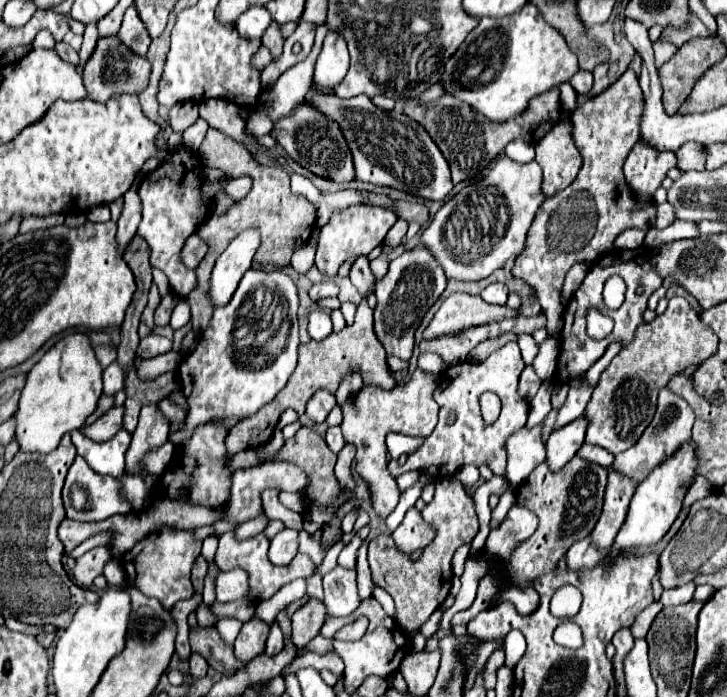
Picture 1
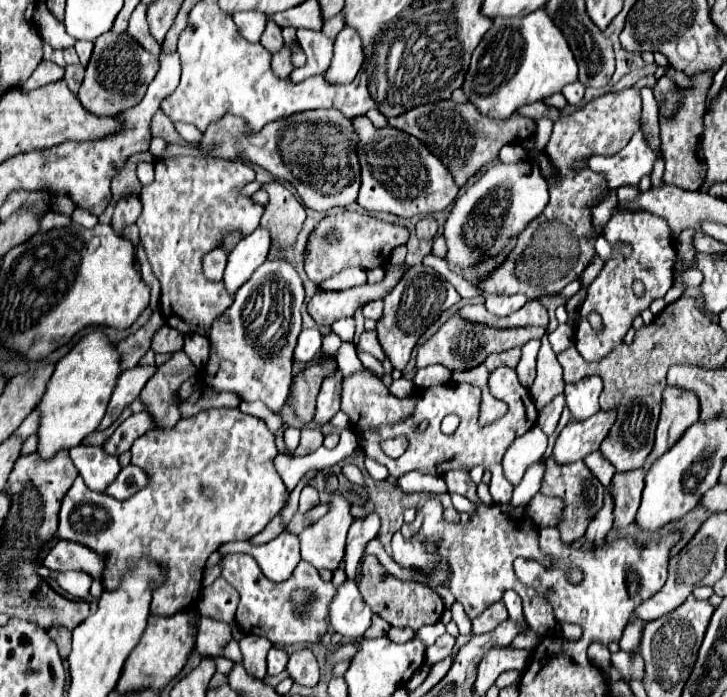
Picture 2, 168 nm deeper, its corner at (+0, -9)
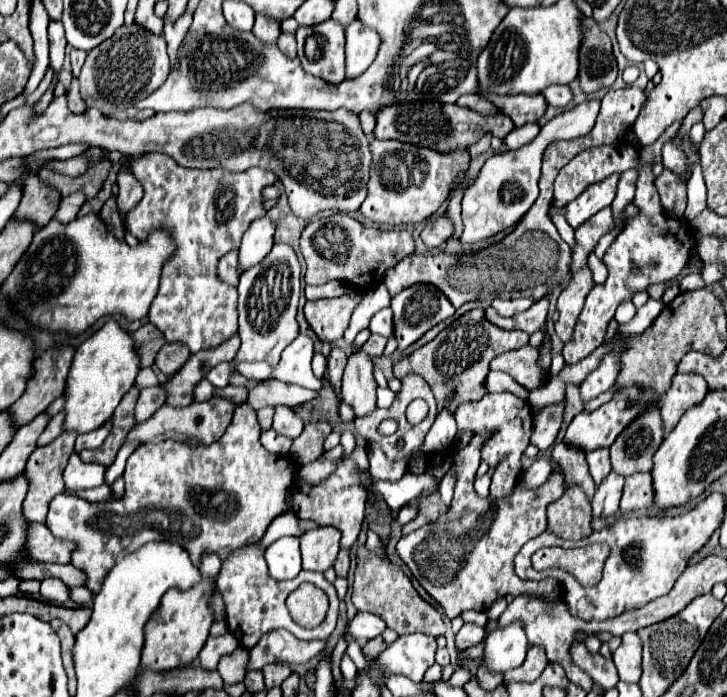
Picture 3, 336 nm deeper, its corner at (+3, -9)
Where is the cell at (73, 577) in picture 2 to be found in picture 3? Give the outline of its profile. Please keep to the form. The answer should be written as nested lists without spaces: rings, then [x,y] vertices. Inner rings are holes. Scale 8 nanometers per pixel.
[[[47,577],[41,581],[41,595],[47,601],[55,601],[63,605],[69,601],[69,587],[65,587],[65,583],[57,577]]]

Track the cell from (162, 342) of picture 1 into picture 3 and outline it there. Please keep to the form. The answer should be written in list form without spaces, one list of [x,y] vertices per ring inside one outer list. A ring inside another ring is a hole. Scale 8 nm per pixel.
[[[111,419],[107,423],[103,423],[99,429],[91,431],[91,433],[85,433],[85,435],[79,435],[77,441],[75,441],[75,451],[79,453],[81,449],[95,449],[95,447],[99,447],[105,441],[105,437],[109,435],[109,431],[111,431]]]

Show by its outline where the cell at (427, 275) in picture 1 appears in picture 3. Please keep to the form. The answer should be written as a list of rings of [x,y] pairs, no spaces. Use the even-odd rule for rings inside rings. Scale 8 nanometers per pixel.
[[[417,283],[417,285],[411,285],[409,289],[403,289],[399,295],[391,299],[391,309],[393,309],[393,335],[399,343],[399,351],[407,349],[411,343],[423,337],[425,331],[429,331],[431,327],[435,327],[437,323],[441,323],[443,319],[455,313],[455,307],[445,297],[445,293],[427,283]]]

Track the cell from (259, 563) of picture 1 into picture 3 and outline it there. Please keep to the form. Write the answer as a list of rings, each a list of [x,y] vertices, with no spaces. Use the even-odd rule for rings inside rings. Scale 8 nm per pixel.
[[[247,545],[247,547],[241,547],[237,549],[235,553],[231,553],[225,561],[223,561],[223,569],[219,573],[219,579],[217,579],[217,589],[221,591],[221,595],[225,597],[225,605],[227,605],[227,629],[229,633],[233,633],[237,637],[237,641],[251,649],[259,639],[261,635],[273,631],[273,629],[287,629],[291,631],[297,639],[327,639],[333,629],[335,629],[335,623],[337,623],[337,609],[339,609],[339,597],[337,597],[337,591],[333,587],[333,583],[325,581],[323,573],[317,573],[317,571],[301,571],[293,581],[275,581],[269,577],[267,573],[267,565],[265,565],[265,559],[263,559],[263,549],[261,547],[253,547],[253,545]],[[303,581],[309,581],[313,585],[317,585],[319,589],[323,589],[329,597],[329,611],[327,611],[327,617],[325,621],[315,627],[315,629],[301,629],[297,627],[297,623],[291,619],[287,607],[285,607],[285,599],[287,595],[297,589]]]

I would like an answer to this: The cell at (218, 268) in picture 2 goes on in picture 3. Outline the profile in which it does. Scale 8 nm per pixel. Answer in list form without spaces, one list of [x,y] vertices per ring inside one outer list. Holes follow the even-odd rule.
[[[231,251],[219,259],[217,265],[217,277],[221,277],[223,283],[237,285],[239,273],[237,273],[237,251]]]

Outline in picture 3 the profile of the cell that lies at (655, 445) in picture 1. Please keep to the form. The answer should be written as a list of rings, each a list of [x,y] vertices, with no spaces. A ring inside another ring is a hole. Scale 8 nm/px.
[[[677,373],[671,381],[669,391],[661,399],[661,417],[663,417],[665,435],[669,435],[683,417],[683,413],[689,407],[701,403],[705,395],[707,395],[707,385],[703,377],[695,373]]]

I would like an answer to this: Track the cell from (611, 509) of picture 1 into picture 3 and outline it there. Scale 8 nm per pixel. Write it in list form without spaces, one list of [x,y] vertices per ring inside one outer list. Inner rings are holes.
[[[635,473],[625,477],[623,497],[621,497],[621,513],[641,511],[653,505],[653,487],[651,473]]]

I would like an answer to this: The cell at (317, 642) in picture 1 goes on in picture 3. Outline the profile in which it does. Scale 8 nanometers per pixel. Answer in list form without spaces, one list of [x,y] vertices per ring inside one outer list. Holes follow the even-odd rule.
[[[375,637],[375,639],[371,639],[371,641],[365,643],[365,647],[363,647],[363,655],[365,655],[365,659],[377,657],[385,647],[387,647],[387,643],[383,641],[383,637]]]

